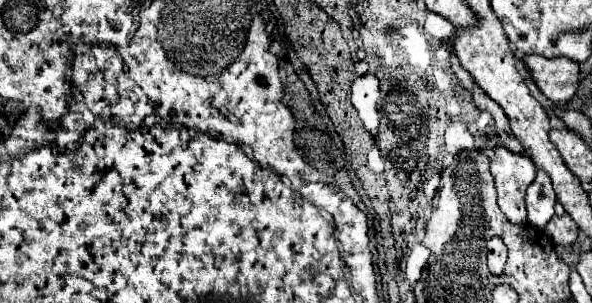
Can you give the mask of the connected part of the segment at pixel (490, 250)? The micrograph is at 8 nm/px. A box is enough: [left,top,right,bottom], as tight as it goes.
[487,238,507,274]

